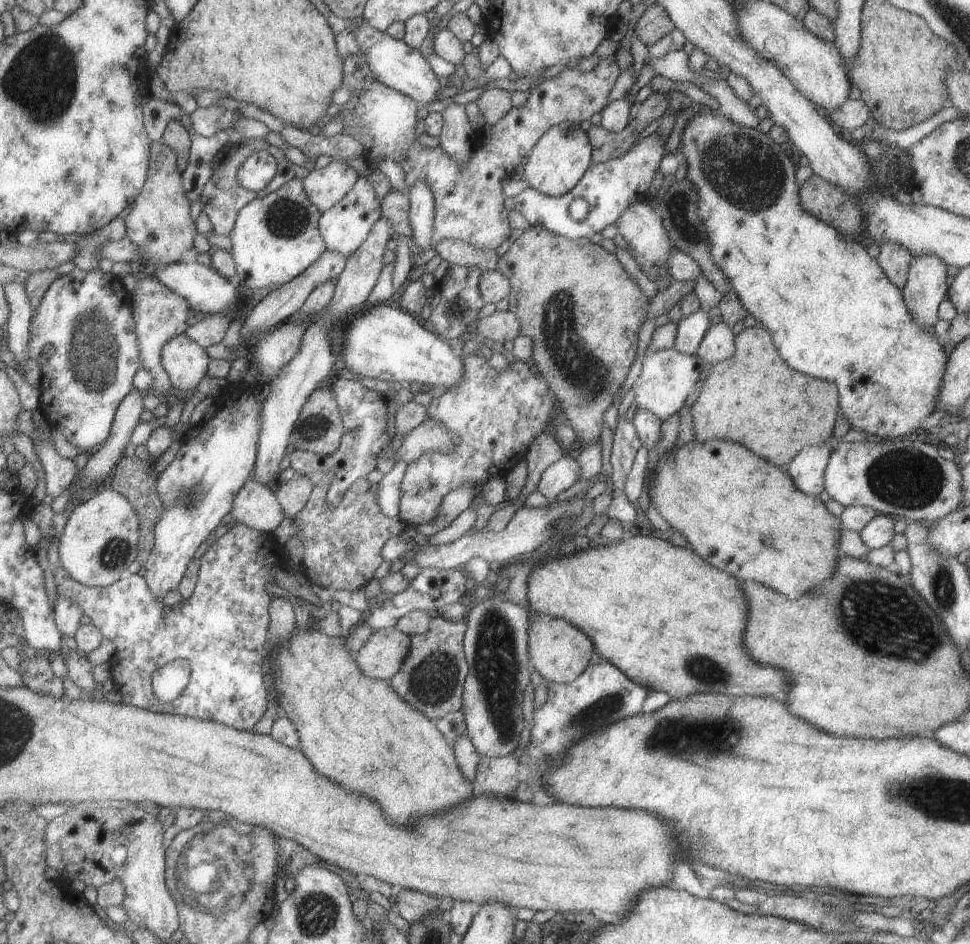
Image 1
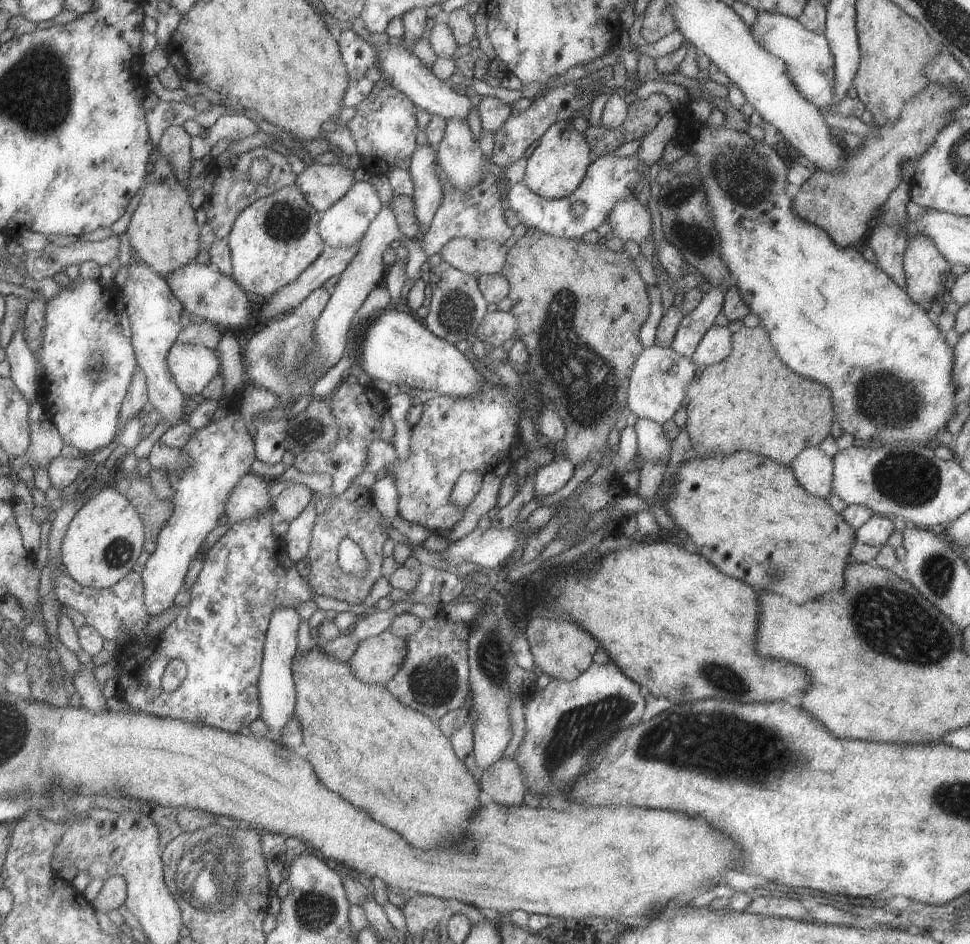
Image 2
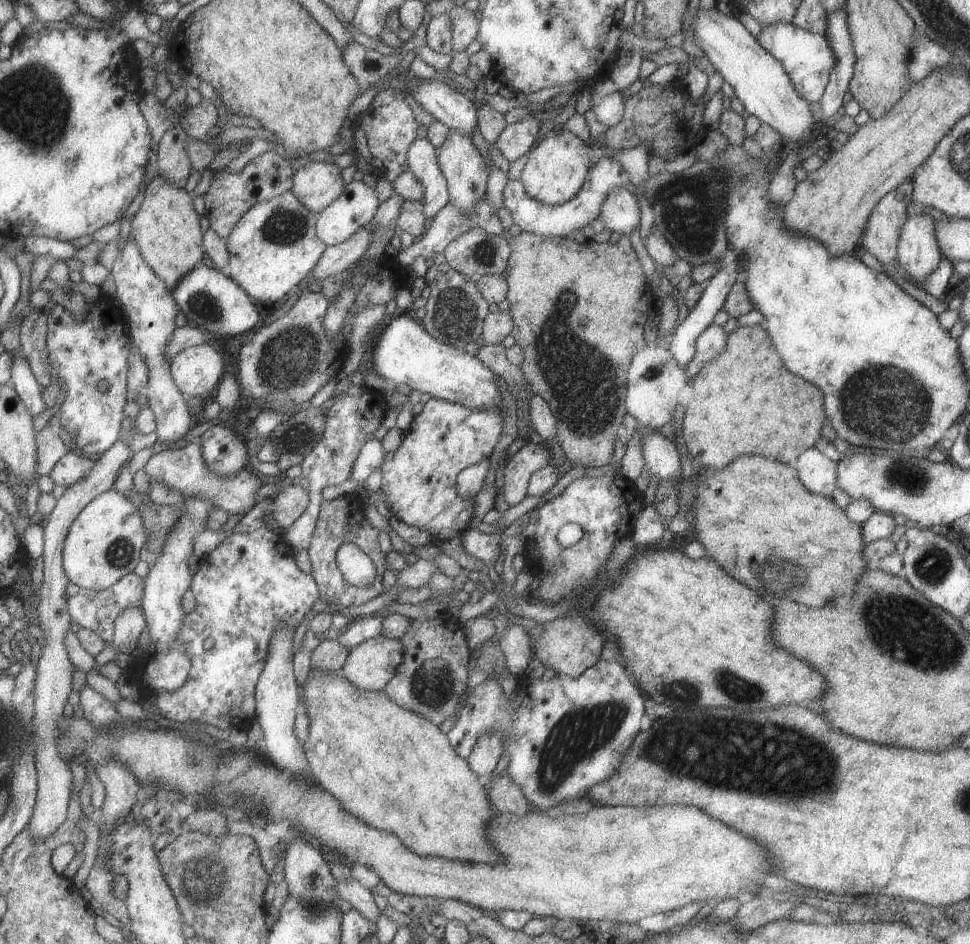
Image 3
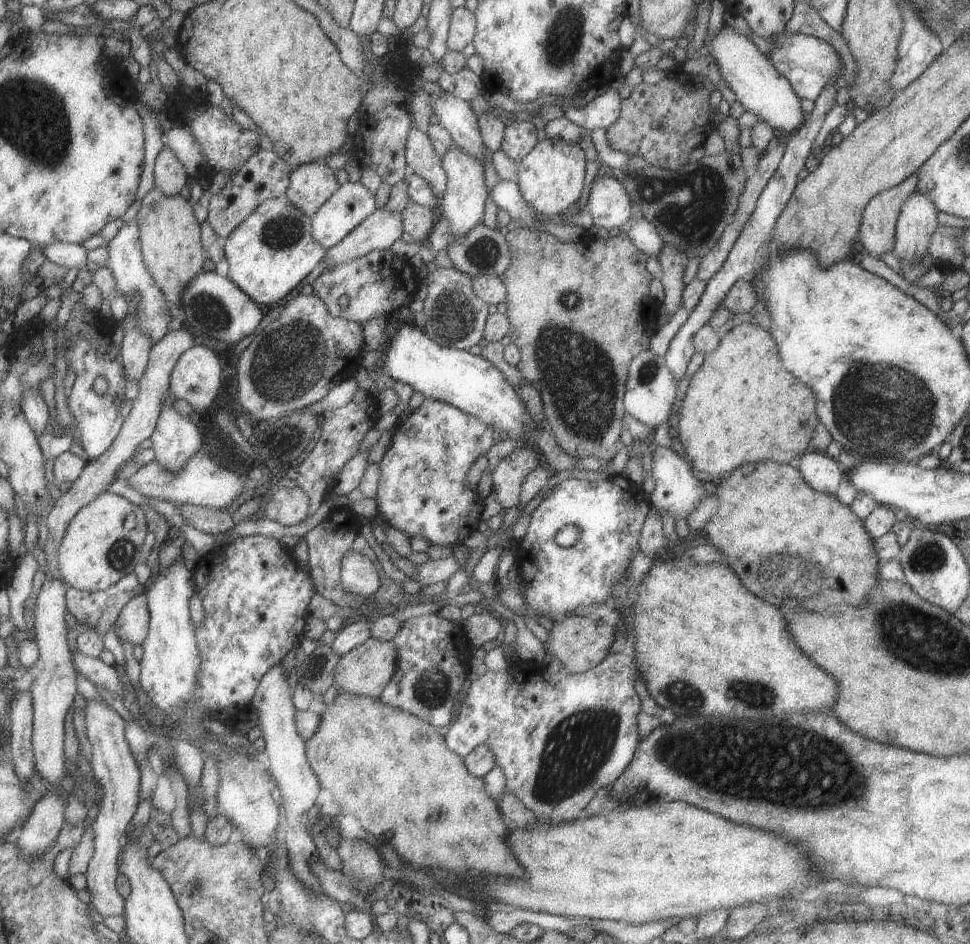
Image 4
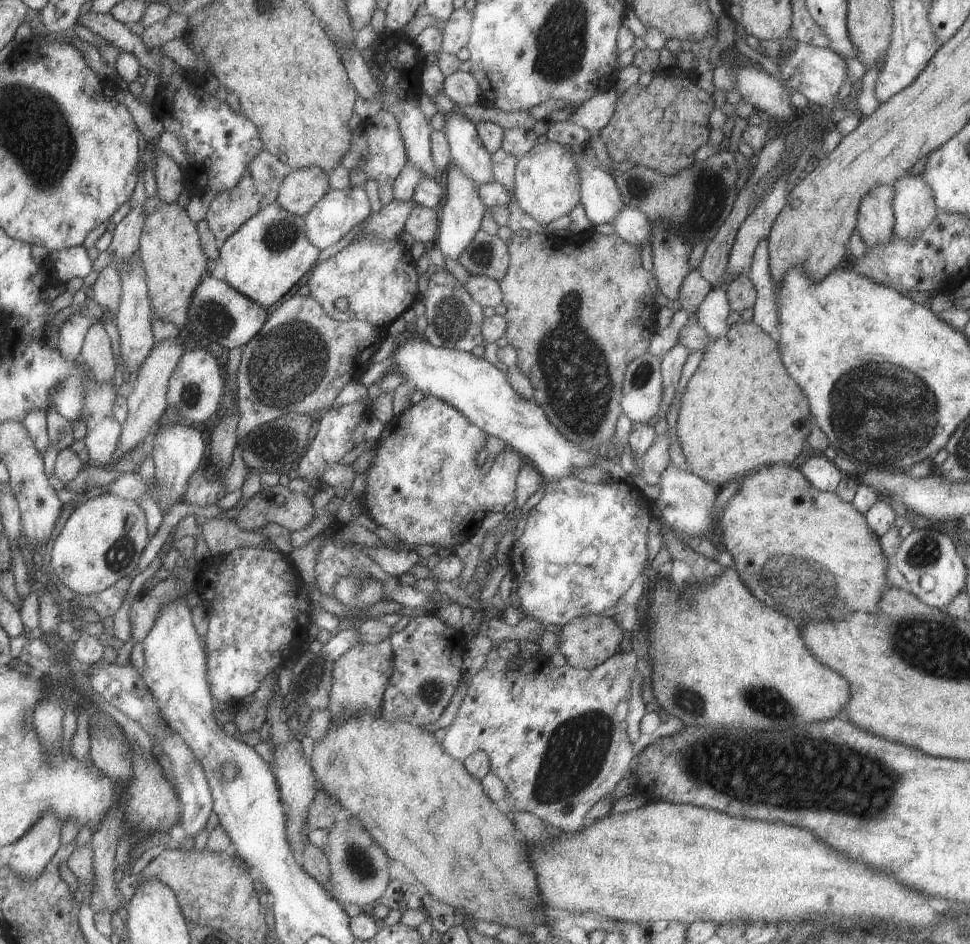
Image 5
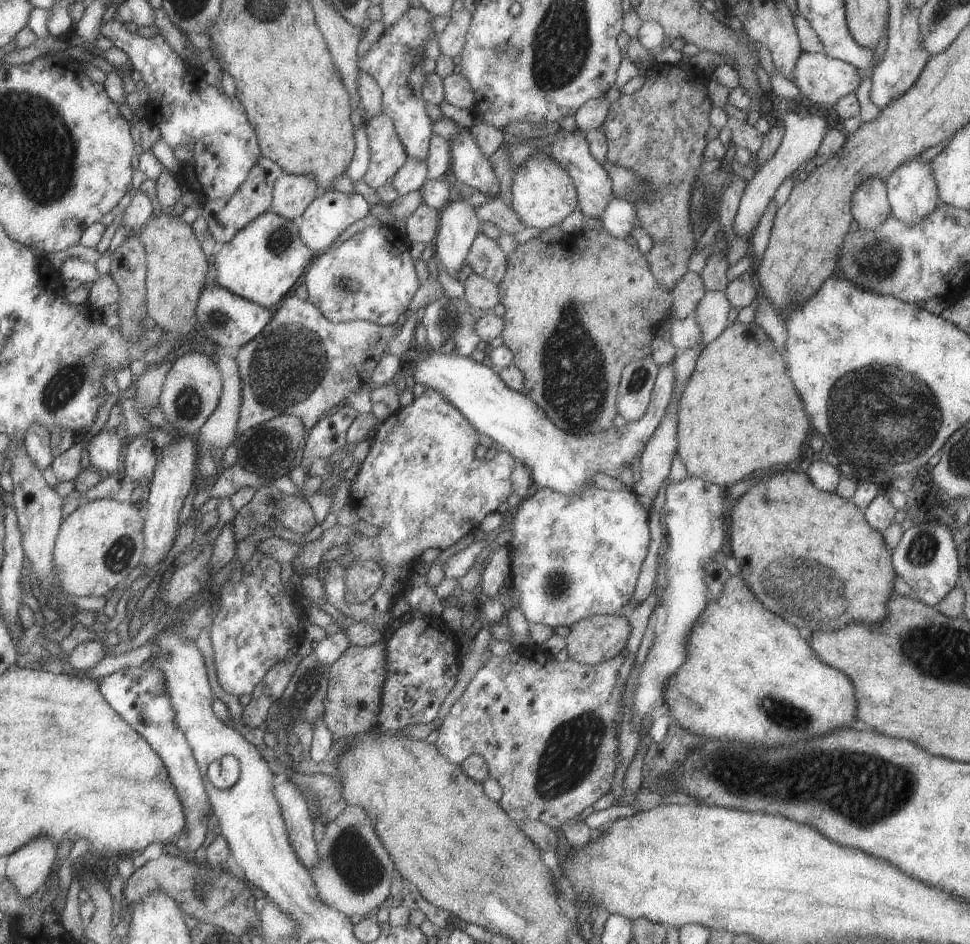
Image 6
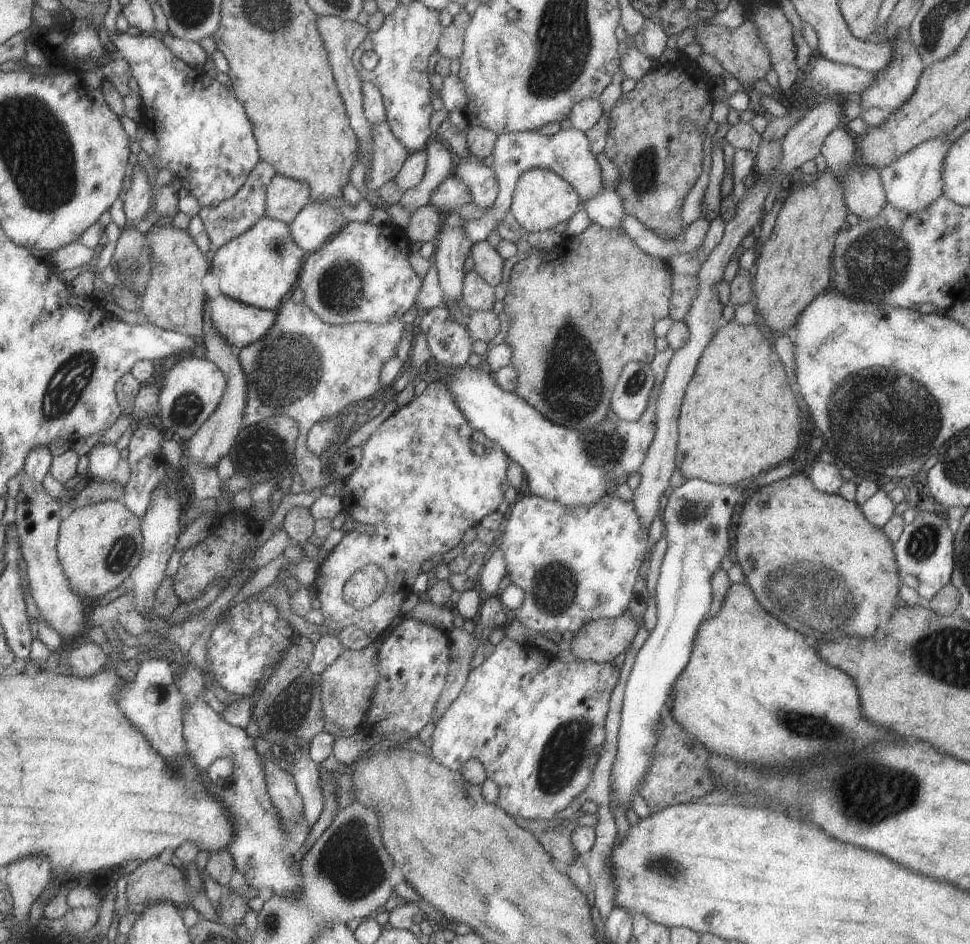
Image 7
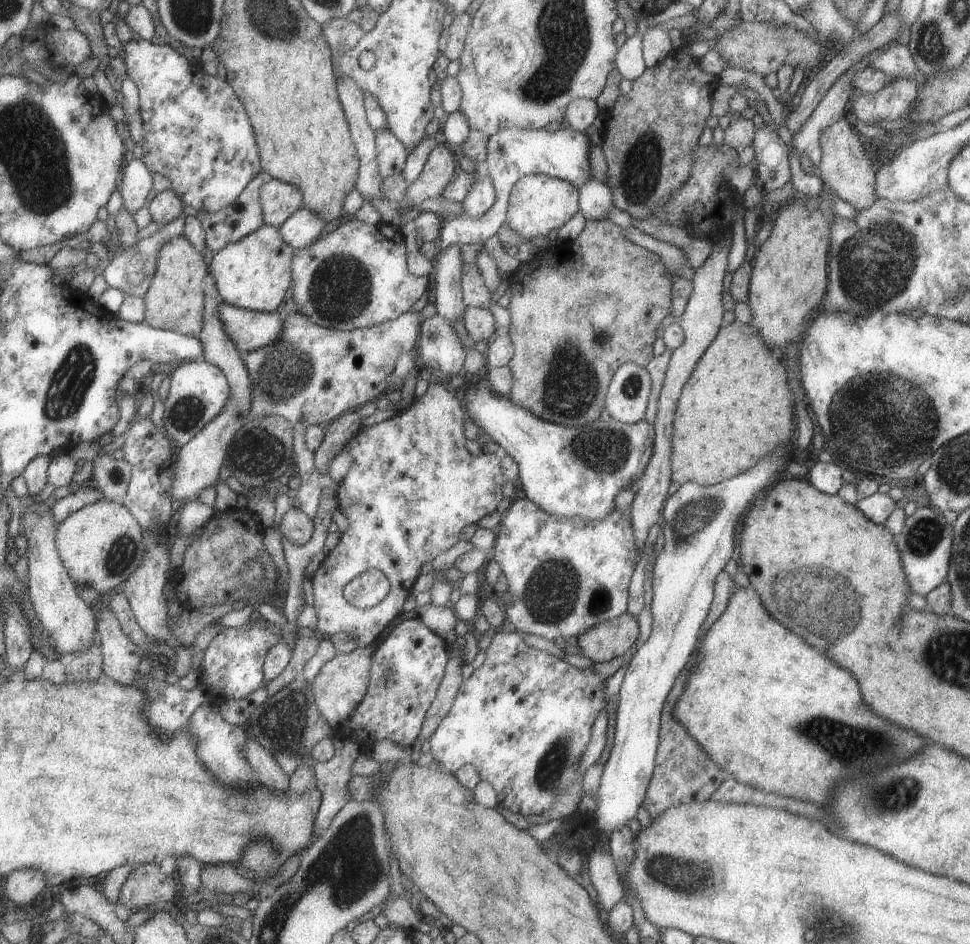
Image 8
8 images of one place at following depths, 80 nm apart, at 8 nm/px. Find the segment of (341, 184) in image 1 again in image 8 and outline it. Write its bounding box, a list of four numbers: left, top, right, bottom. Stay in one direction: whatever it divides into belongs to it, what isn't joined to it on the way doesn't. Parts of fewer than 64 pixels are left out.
[259,178,302,227]

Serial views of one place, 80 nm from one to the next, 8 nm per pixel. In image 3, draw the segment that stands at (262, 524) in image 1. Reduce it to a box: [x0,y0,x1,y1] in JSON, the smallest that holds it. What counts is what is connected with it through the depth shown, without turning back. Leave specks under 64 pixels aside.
[144,443,262,515]

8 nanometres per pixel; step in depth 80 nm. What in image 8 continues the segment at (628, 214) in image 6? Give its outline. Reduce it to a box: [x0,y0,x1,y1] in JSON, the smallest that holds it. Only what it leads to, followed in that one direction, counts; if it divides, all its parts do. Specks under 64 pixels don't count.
[577,178,614,221]

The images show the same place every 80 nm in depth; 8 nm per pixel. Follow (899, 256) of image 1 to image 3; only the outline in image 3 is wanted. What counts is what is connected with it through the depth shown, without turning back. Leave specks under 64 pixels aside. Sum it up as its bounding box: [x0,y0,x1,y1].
[861,180,948,316]

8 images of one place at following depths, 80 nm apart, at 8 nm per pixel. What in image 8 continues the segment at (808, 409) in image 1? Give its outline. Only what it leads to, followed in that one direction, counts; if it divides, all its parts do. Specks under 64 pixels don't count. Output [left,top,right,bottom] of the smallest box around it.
[670,320,794,485]

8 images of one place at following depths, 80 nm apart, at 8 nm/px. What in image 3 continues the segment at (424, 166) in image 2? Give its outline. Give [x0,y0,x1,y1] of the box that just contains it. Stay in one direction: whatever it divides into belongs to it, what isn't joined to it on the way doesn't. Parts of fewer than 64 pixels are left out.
[406,136,448,222]

